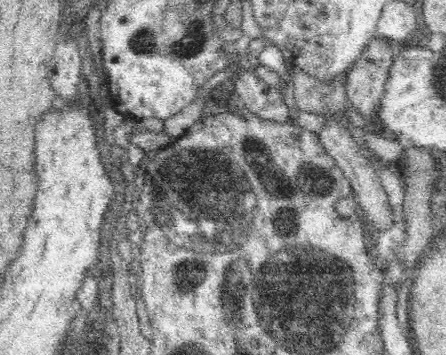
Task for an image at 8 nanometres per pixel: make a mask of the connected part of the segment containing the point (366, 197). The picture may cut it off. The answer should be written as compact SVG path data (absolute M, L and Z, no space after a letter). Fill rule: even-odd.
M324 116L324 119L326 123L316 133L316 141L329 153L329 156L349 179L351 188L357 197L355 200L358 203L359 213L364 215L369 222L372 222L379 232L387 232L393 225L393 212L391 205L389 205L387 193L385 193L372 163L363 155L363 150L355 143L345 127L341 127L337 120L332 117Z

